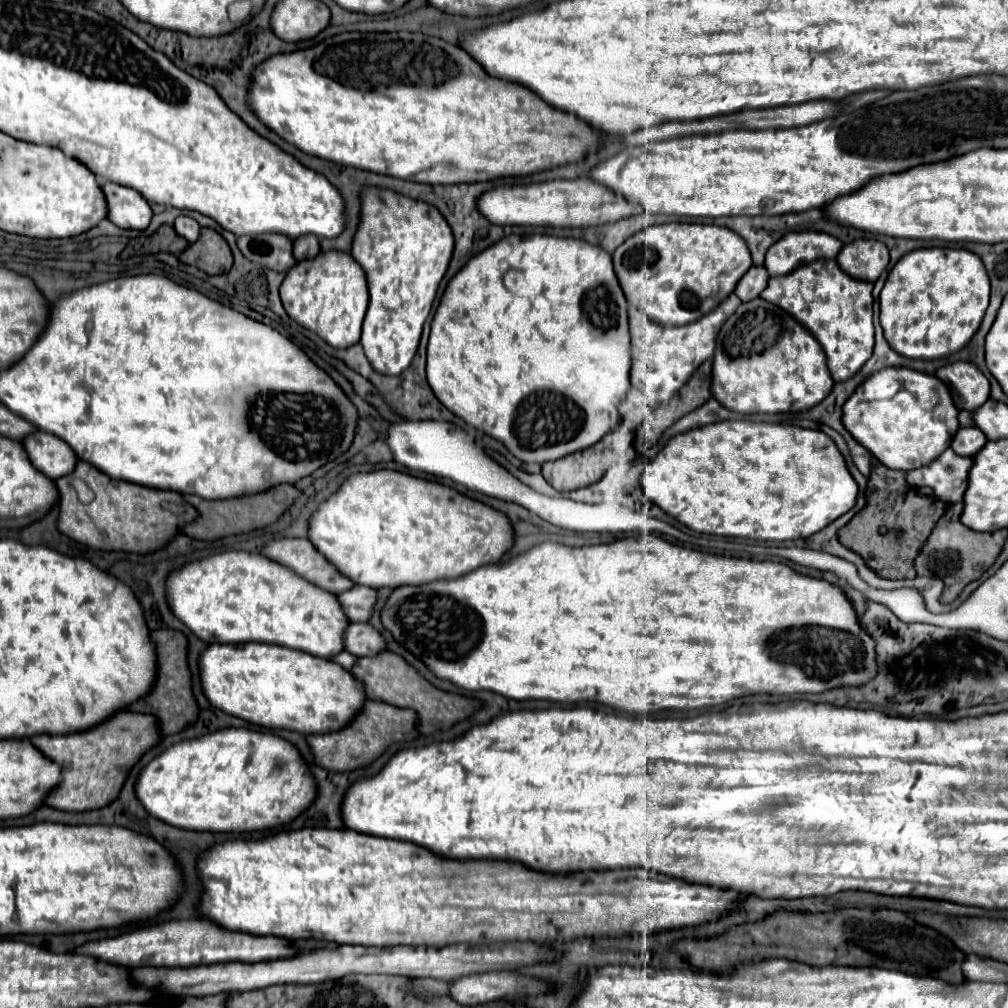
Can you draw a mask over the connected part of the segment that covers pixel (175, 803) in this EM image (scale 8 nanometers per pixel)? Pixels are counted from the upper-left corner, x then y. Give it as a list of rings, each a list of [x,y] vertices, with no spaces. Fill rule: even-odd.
[[[222,728],[172,744],[140,770],[134,790],[150,816],[176,828],[206,832],[252,832],[286,824],[306,810],[316,796],[314,778],[300,752],[274,734],[248,728]]]

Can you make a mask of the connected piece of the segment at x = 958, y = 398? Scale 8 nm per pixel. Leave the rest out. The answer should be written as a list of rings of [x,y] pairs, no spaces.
[[[954,362],[936,370],[936,376],[952,390],[952,400],[960,410],[976,410],[990,398],[988,378],[972,362]]]

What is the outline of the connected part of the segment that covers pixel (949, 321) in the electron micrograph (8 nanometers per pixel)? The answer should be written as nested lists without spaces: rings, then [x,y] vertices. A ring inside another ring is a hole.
[[[920,248],[902,256],[880,292],[880,324],[888,344],[906,358],[944,358],[962,350],[980,328],[988,308],[990,282],[974,252]]]

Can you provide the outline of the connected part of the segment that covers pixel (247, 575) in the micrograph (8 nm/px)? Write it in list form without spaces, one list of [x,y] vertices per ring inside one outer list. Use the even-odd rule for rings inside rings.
[[[242,550],[218,552],[172,570],[166,578],[166,604],[170,612],[206,644],[270,642],[310,652],[320,658],[330,658],[342,650],[342,632],[348,624],[348,618],[342,616],[342,608],[334,594],[324,592],[322,588],[314,588],[314,584],[302,580],[298,574],[290,572],[290,568],[276,564],[266,556]]]

